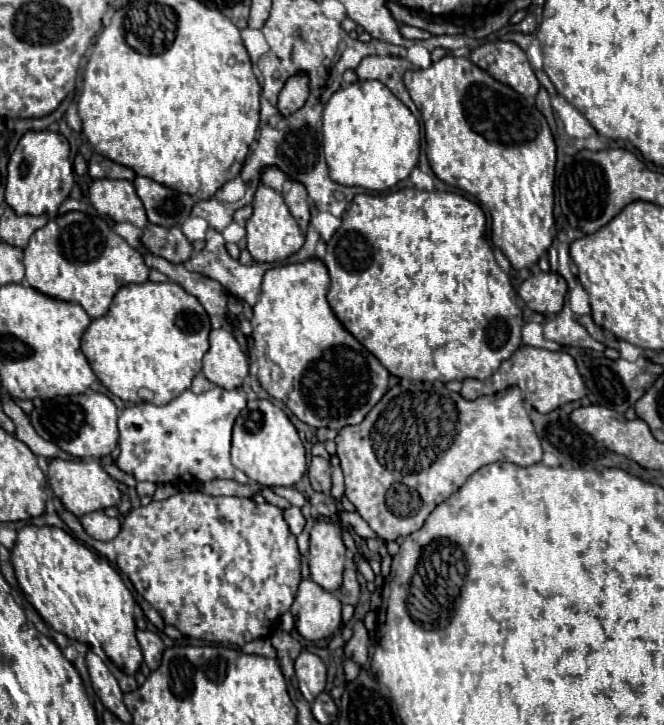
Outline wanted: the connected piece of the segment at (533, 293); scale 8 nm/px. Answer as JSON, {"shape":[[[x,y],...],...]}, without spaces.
{"shape":[[[533,270],[533,274],[519,286],[519,296],[525,300],[525,304],[533,312],[545,316],[557,314],[563,308],[565,294],[567,294],[567,282],[563,276],[555,272]]]}

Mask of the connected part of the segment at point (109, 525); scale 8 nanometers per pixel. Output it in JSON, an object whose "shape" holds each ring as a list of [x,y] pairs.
{"shape":[[[89,512],[81,518],[81,524],[85,528],[85,532],[95,538],[95,540],[113,540],[119,530],[121,524],[117,518],[109,518],[105,512]]]}

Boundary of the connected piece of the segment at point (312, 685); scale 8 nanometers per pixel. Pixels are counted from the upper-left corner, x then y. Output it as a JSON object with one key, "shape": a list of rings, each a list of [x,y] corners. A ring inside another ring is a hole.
{"shape":[[[303,650],[295,660],[295,674],[299,680],[299,688],[307,701],[312,702],[317,694],[325,690],[327,668],[317,654]]]}

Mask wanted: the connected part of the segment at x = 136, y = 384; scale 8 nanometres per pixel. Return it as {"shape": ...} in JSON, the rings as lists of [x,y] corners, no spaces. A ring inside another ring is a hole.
{"shape":[[[143,282],[127,284],[117,290],[109,312],[95,318],[81,338],[81,350],[89,360],[95,376],[115,396],[129,402],[151,402],[161,406],[177,398],[191,386],[191,380],[201,370],[201,358],[209,350],[209,316],[197,298],[187,294],[175,282]]]}

